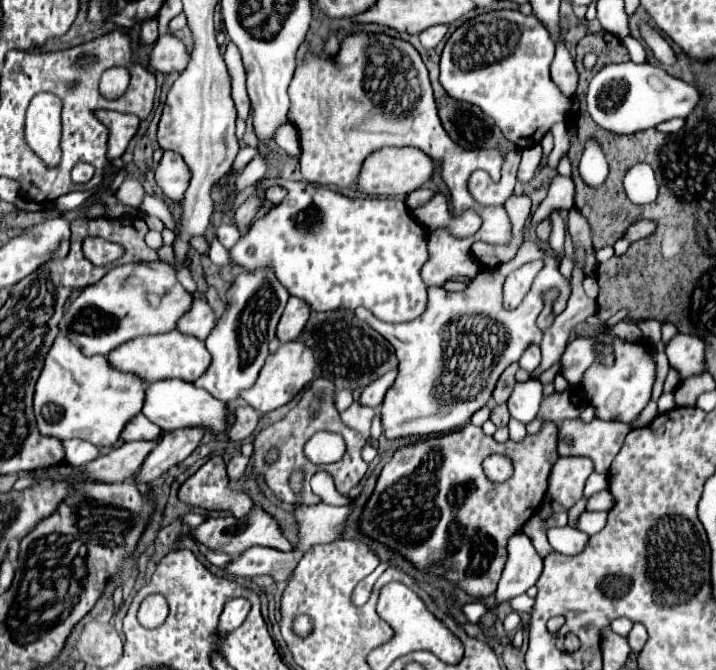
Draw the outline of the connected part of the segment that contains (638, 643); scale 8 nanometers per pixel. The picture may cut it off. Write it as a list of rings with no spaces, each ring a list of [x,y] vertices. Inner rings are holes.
[[[636,623],[634,627],[632,627],[632,631],[630,631],[630,635],[628,635],[628,641],[630,641],[630,647],[632,647],[632,651],[642,651],[642,647],[644,647],[644,643],[648,641],[648,633],[646,633],[646,627],[642,625],[642,623]]]

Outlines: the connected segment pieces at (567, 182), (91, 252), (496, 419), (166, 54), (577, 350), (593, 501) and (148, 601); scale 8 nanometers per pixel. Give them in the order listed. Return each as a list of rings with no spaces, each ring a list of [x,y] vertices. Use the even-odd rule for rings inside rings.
[[[556,175],[552,179],[548,197],[540,203],[538,211],[532,215],[532,223],[537,223],[540,219],[548,217],[554,209],[570,209],[572,207],[572,197],[574,197],[574,183],[566,175]]]
[[[86,237],[83,241],[82,249],[84,257],[86,257],[90,263],[98,265],[98,267],[108,265],[108,263],[120,259],[122,253],[124,253],[122,245],[110,243],[110,241],[104,241],[104,239],[100,241],[100,239],[96,239],[96,237]]]
[[[494,405],[494,407],[492,407],[490,421],[492,421],[496,427],[506,427],[506,425],[508,425],[508,421],[510,421],[508,407],[506,407],[506,405]]]
[[[160,35],[150,55],[150,65],[162,73],[174,73],[174,71],[182,73],[188,61],[190,61],[190,51],[174,35]]]
[[[576,337],[568,343],[562,359],[560,359],[560,373],[566,377],[570,385],[578,385],[584,371],[594,361],[594,341],[592,337]]]
[[[602,491],[588,499],[586,511],[608,511],[612,505],[614,505],[614,497],[610,495],[610,491]]]
[[[152,595],[152,597],[146,597],[140,605],[140,611],[138,611],[138,621],[148,627],[148,629],[154,629],[158,625],[164,623],[168,615],[168,603],[162,595]]]

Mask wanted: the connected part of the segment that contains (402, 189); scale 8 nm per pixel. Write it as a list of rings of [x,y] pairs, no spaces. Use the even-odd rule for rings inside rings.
[[[384,147],[376,153],[372,153],[360,171],[358,177],[358,189],[366,195],[388,195],[388,197],[396,197],[396,195],[408,195],[410,191],[422,187],[426,181],[432,179],[436,163],[432,161],[432,157],[428,157],[424,151],[416,149],[416,147]]]

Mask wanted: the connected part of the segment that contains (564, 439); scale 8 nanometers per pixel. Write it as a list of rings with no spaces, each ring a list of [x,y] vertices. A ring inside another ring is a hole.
[[[580,419],[562,421],[558,435],[558,453],[590,457],[594,461],[594,471],[606,475],[628,431],[630,431],[628,423],[616,421],[600,419],[592,419],[590,423],[582,423]]]

